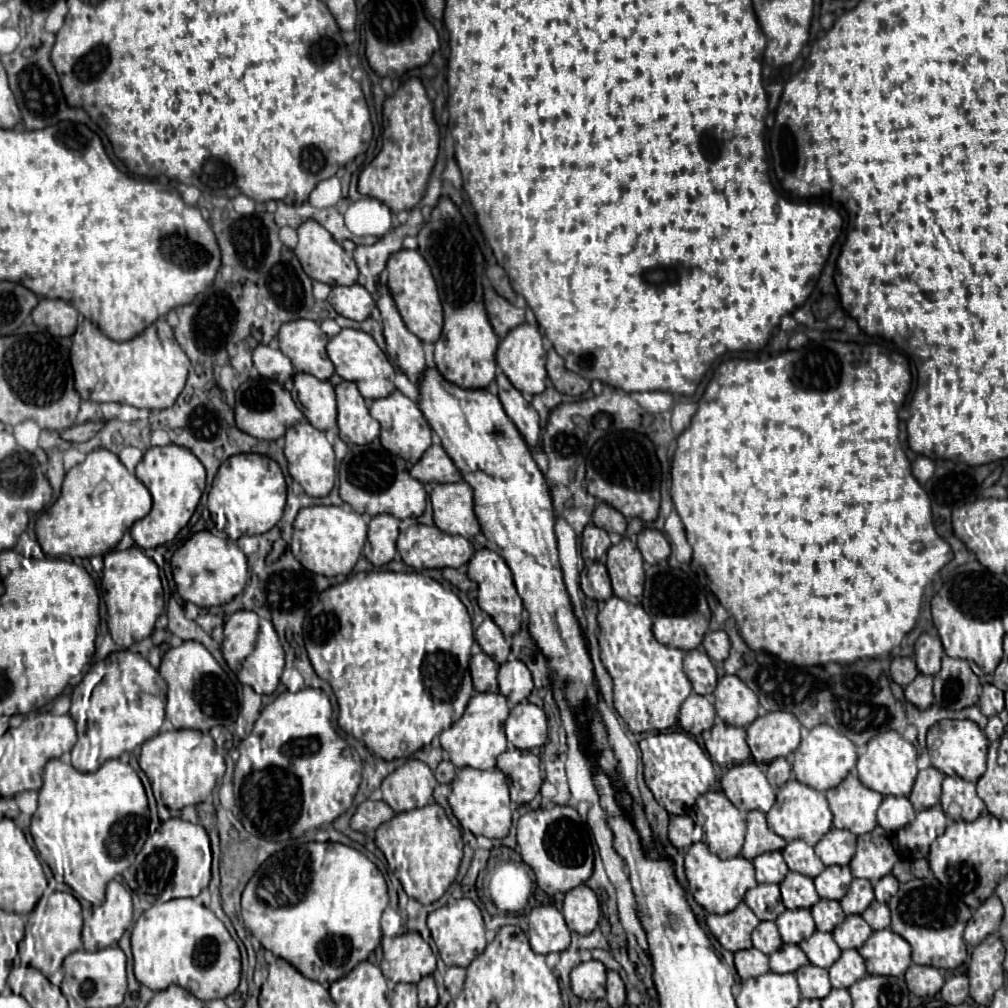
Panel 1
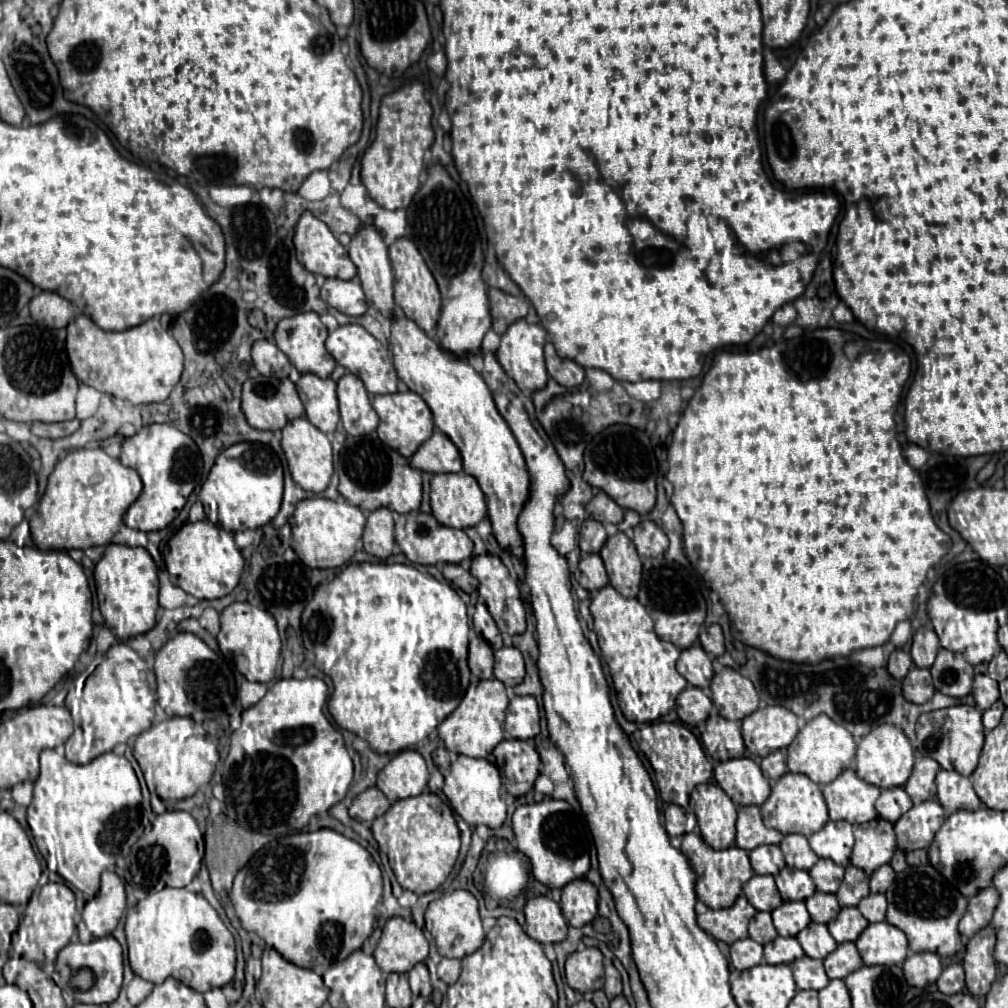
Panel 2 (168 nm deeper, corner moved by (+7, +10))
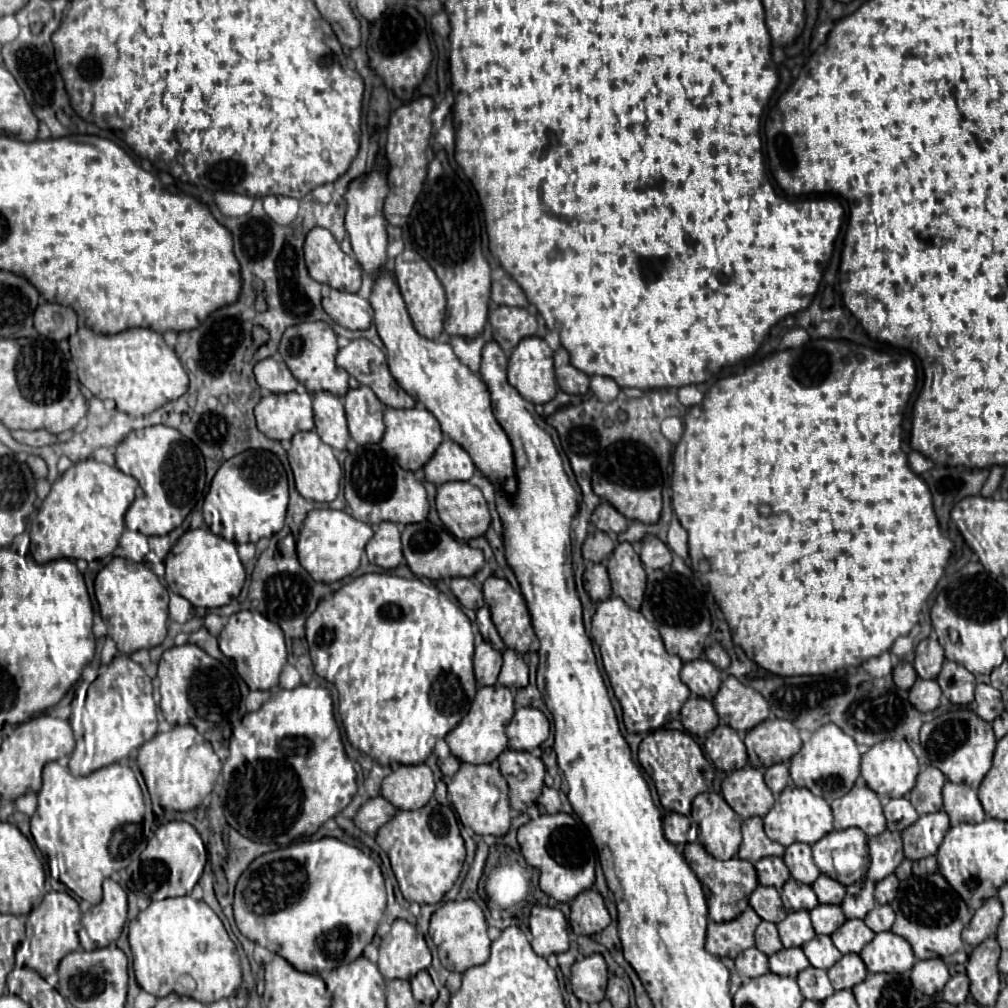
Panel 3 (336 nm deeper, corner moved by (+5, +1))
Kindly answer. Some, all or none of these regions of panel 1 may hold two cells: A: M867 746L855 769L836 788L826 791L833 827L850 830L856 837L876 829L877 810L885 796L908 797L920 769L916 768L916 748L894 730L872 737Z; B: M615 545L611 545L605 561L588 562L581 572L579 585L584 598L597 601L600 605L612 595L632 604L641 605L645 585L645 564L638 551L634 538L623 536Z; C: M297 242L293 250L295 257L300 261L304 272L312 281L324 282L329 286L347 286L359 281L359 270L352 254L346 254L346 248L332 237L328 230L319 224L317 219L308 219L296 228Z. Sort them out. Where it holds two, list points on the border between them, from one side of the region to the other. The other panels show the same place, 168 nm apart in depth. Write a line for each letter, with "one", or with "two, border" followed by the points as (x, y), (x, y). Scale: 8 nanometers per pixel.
A: two, border (855, 769), (858, 778), (865, 785), (884, 797)
B: two, border (604, 562), (609, 578), (613, 594)
C: one

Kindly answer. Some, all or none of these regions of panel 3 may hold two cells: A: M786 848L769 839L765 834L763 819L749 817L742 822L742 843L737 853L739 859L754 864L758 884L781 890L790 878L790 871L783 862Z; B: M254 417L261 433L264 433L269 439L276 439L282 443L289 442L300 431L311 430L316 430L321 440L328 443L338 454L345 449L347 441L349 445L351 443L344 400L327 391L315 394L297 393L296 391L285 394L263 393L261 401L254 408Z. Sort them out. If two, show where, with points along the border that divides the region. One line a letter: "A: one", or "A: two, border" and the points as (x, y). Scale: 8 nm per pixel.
A: two, border (781, 858), (779, 856), (764, 856), (758, 858), (753, 863)
B: two, border (312, 394), (311, 405), (314, 429)

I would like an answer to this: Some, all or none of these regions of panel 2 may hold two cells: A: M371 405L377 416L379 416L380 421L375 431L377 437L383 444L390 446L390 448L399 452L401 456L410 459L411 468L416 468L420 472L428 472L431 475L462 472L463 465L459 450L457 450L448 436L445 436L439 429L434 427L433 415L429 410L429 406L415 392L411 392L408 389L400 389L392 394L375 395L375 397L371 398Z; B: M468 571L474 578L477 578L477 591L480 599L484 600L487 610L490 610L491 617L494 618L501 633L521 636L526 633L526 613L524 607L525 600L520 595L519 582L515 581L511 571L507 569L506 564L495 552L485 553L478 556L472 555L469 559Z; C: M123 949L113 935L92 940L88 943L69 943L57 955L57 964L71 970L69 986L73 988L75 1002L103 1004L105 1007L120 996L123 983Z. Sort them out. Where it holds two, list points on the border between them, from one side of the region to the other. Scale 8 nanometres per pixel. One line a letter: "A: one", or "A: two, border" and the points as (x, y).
A: two, border (435, 428), (423, 443), (410, 458)
B: one
C: one

